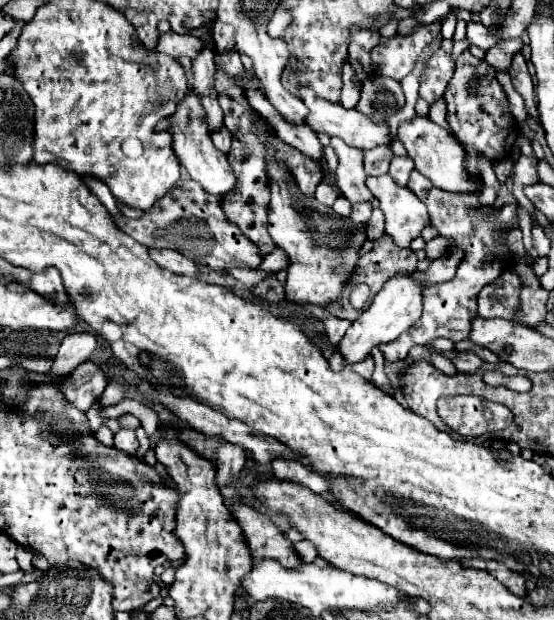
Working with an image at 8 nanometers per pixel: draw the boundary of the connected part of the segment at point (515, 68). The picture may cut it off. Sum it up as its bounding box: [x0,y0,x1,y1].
[509,54,537,120]

